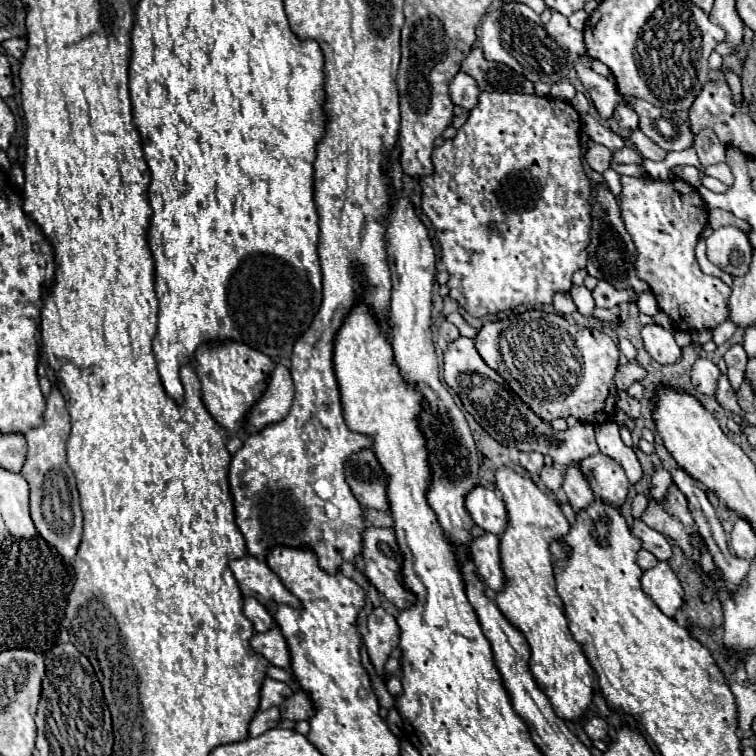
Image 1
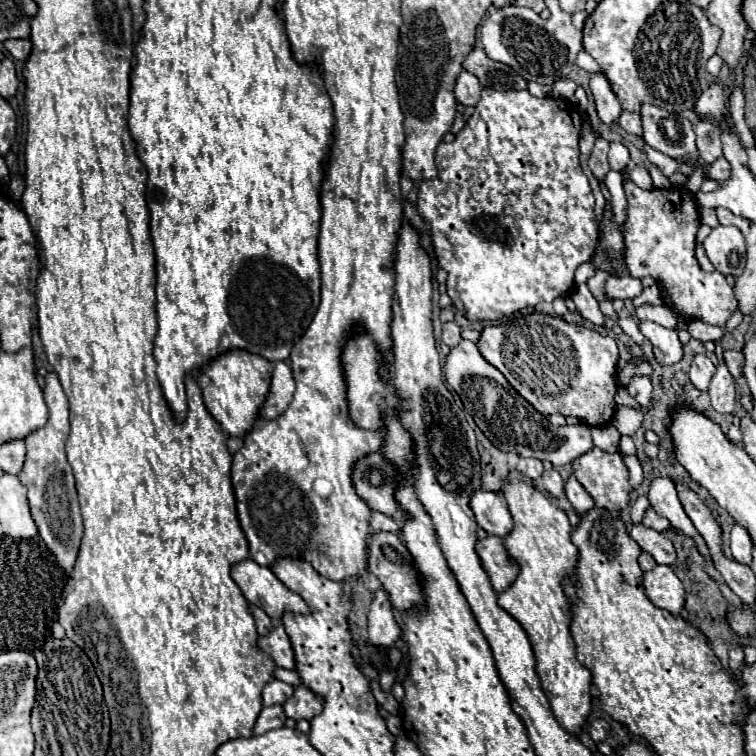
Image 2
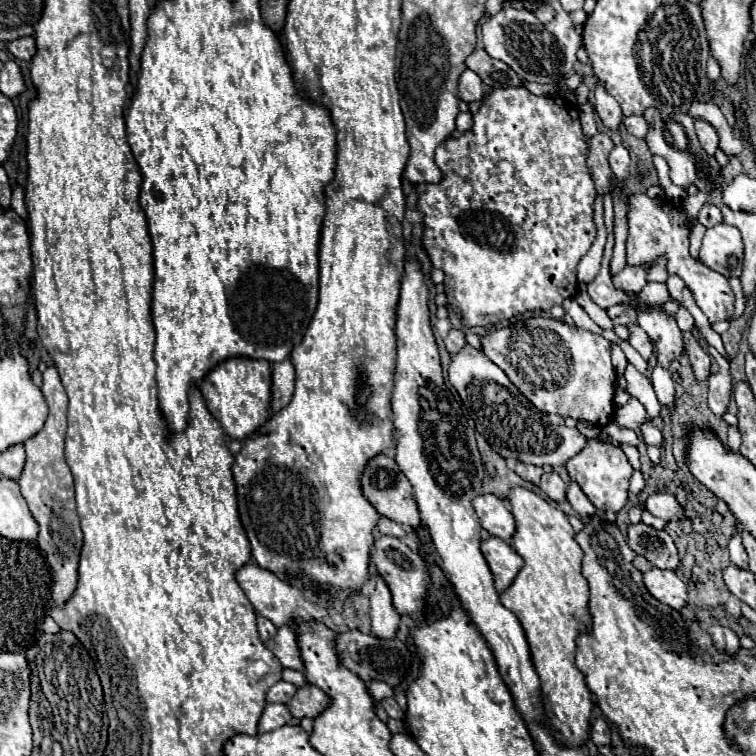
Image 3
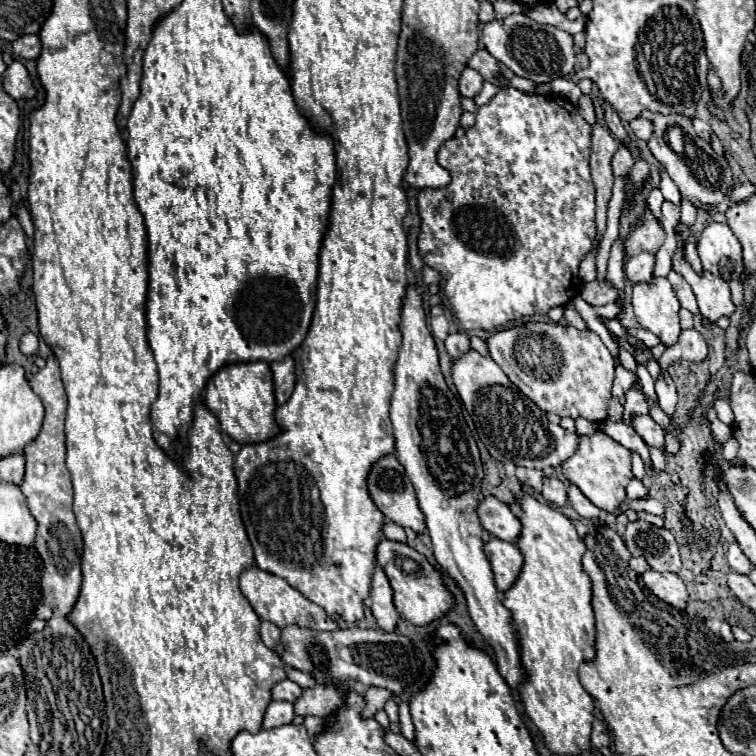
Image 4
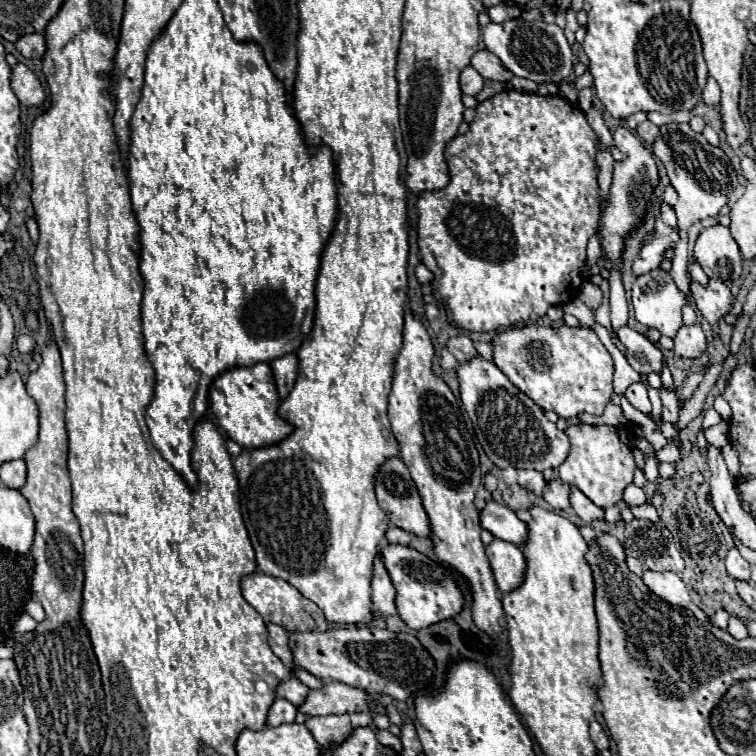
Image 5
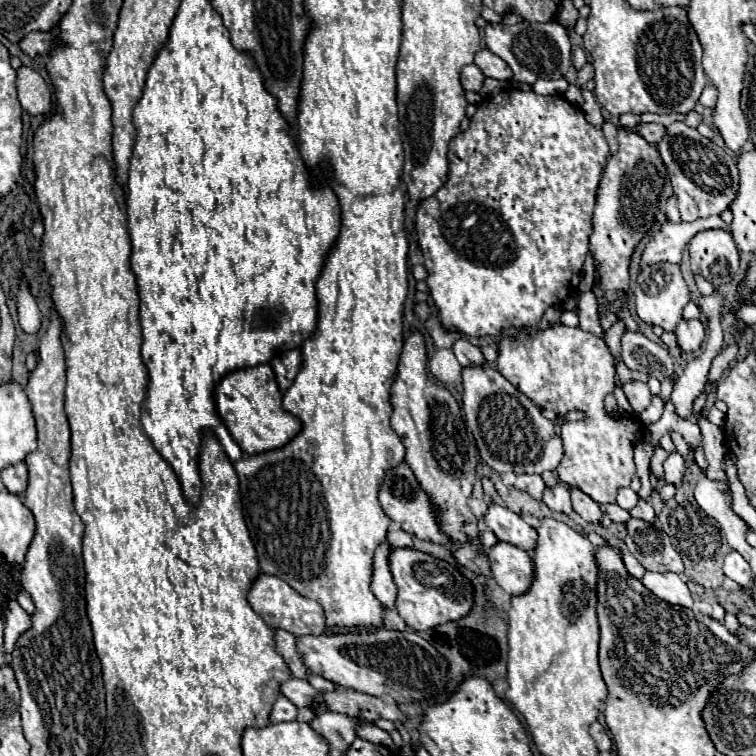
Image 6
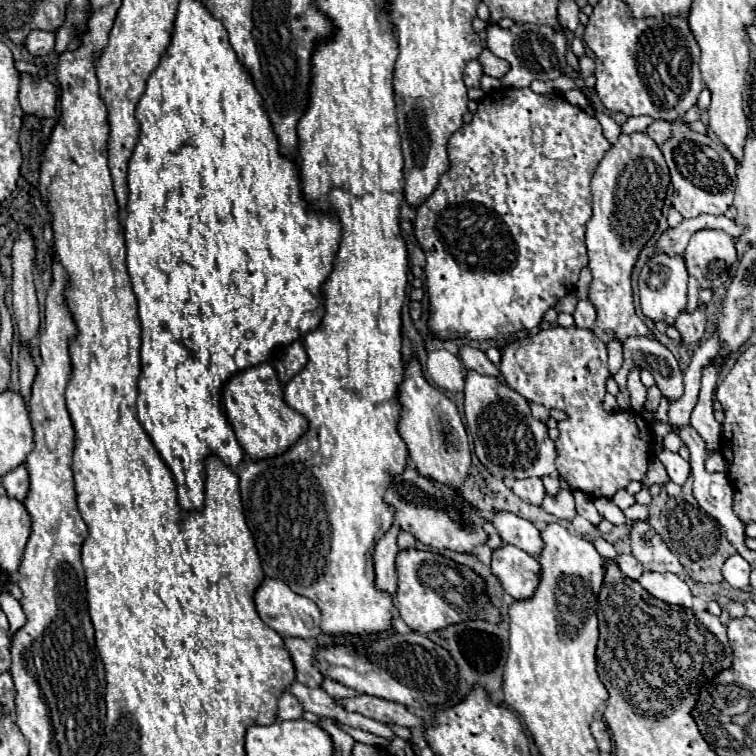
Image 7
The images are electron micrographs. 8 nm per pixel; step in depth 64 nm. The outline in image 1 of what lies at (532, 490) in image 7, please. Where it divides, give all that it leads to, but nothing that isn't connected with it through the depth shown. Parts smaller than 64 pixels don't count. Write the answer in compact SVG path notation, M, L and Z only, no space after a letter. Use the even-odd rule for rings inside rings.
M520 452L520 464L530 472L530 474L538 474L544 466L544 456L540 456L540 452Z

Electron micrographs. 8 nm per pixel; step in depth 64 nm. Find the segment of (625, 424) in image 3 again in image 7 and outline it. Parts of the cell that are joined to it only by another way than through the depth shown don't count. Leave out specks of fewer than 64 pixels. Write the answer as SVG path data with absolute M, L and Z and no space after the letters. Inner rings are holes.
M634 368L628 374L628 384L626 384L628 392L630 392L630 400L632 400L632 410L640 412L646 404L646 386L640 382L640 370Z

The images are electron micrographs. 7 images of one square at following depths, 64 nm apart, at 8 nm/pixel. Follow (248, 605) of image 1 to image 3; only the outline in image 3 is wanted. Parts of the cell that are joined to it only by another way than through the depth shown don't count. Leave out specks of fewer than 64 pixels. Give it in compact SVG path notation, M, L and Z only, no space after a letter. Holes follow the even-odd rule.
M256 616L258 618L258 632L260 632L260 638L262 638L262 642L266 642L268 638L272 638L274 634L276 634L276 626L268 620L268 618L264 618L264 616Z

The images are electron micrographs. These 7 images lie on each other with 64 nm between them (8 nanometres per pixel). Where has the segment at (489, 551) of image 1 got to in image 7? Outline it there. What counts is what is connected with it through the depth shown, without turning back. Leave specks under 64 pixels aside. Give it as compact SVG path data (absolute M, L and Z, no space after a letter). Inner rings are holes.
M504 544L494 550L492 574L500 580L502 588L516 600L526 600L534 594L540 580L540 564L524 550Z

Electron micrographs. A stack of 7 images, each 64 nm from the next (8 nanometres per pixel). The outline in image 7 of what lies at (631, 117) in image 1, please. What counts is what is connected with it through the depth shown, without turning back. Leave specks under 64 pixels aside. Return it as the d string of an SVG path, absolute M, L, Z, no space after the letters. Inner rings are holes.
M654 120L648 128L646 128L646 134L656 142L656 144L662 144L664 140L670 138L670 122L666 120Z

